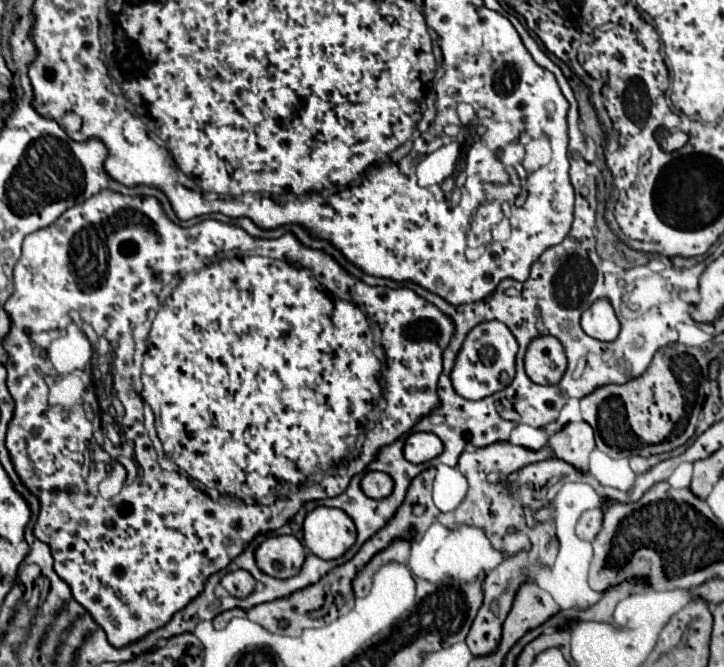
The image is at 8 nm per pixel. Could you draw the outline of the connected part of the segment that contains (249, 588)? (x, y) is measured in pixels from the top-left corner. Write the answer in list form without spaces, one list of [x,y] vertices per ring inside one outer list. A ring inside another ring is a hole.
[[[233,570],[233,572],[227,572],[223,578],[221,578],[221,586],[231,594],[231,596],[237,596],[237,598],[243,598],[243,596],[249,596],[255,588],[255,578],[247,572],[247,570]]]

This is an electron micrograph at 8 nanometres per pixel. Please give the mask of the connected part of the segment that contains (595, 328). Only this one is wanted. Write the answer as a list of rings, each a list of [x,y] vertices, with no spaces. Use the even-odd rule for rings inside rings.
[[[607,298],[595,300],[581,314],[581,326],[589,336],[595,336],[597,340],[611,342],[619,336],[619,320],[617,320],[615,310]]]

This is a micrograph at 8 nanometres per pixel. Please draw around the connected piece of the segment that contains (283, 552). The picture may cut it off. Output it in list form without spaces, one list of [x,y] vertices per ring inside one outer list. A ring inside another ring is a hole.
[[[271,536],[255,550],[257,566],[275,578],[291,578],[305,560],[305,546],[295,536]]]

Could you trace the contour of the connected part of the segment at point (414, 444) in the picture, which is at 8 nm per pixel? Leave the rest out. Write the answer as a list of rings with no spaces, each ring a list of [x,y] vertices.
[[[431,432],[409,434],[405,440],[405,448],[403,448],[405,458],[413,464],[427,462],[427,460],[439,456],[439,452],[443,452],[443,442]]]

